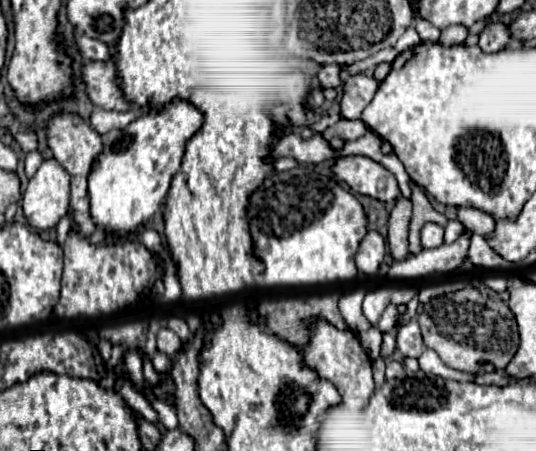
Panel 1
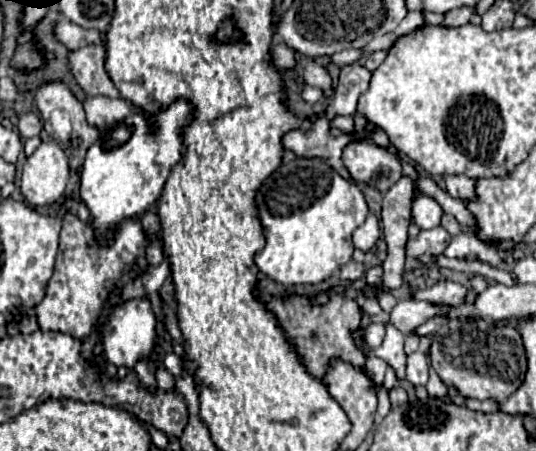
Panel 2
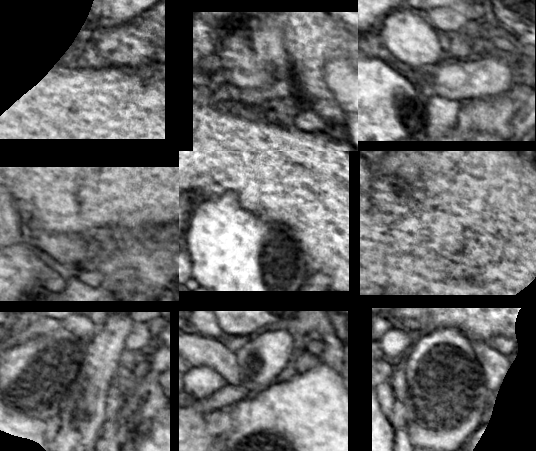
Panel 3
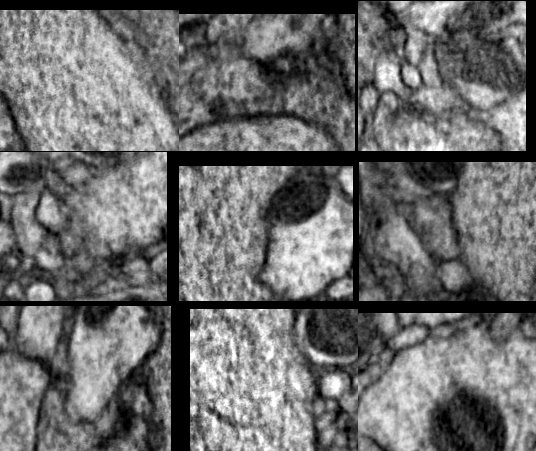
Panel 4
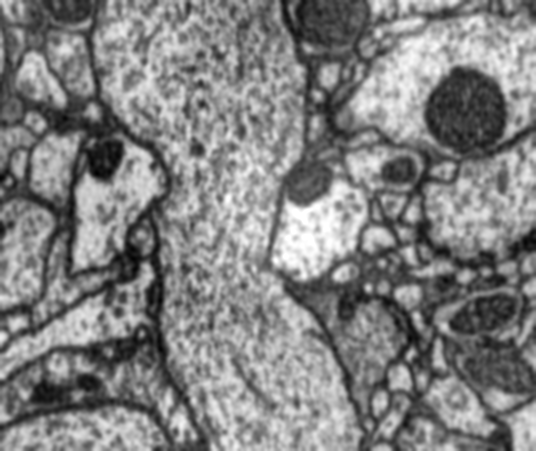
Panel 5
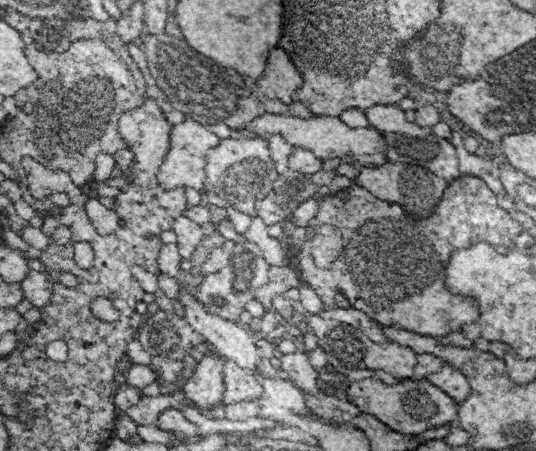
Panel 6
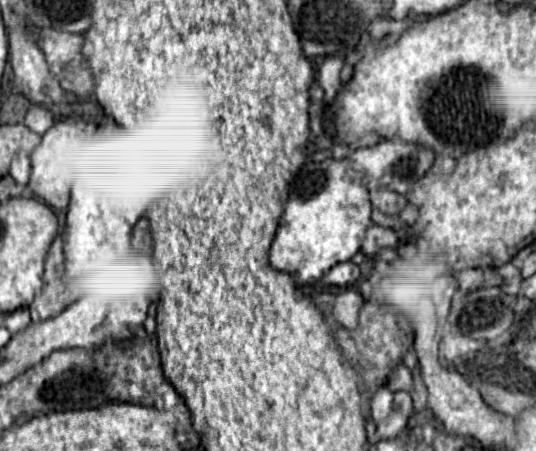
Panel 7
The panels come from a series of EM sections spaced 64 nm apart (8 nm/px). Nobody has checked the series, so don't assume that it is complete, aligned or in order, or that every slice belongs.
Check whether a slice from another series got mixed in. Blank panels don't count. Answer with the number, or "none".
6

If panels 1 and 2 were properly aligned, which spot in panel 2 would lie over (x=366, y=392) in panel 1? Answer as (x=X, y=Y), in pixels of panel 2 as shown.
(x=370, y=415)

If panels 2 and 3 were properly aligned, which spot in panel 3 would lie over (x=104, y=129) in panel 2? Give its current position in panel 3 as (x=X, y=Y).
(x=425, y=110)

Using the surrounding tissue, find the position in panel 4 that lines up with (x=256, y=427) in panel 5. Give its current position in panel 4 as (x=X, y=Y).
(x=77, y=136)

